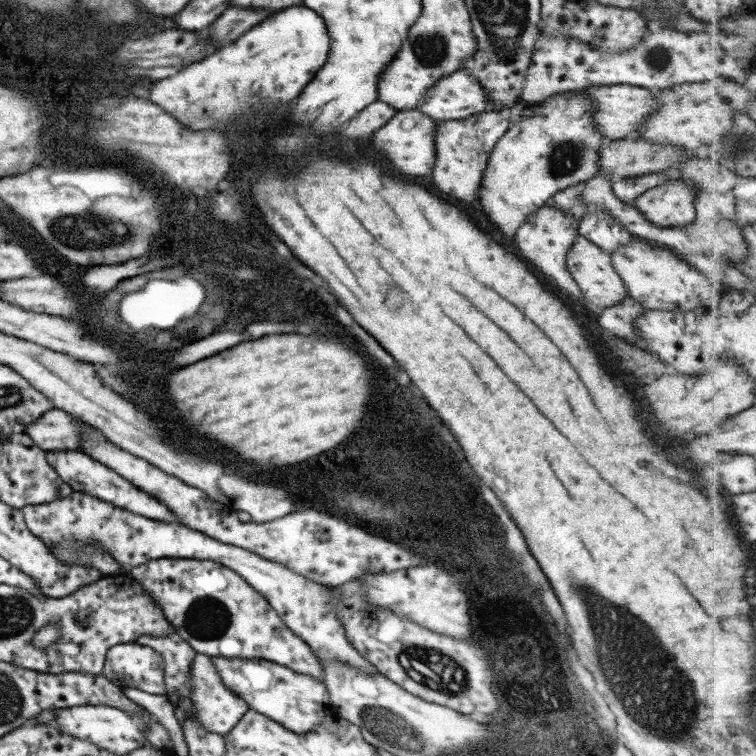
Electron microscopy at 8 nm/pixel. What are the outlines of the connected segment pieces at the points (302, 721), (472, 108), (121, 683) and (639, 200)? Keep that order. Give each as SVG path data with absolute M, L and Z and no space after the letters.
M210 657L221 682L241 697L249 709L264 714L283 728L301 734L334 712L326 686L308 674L293 672L286 666L258 658Z
M463 70L438 78L422 100L415 109L434 121L457 120L492 110L477 79Z
M123 643L110 646L104 656L103 676L120 688L138 688L165 695L163 658L148 646Z
M675 178L643 191L631 204L659 228L685 227L696 218L694 200L694 188Z

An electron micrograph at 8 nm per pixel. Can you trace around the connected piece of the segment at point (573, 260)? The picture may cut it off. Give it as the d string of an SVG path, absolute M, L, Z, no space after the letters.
M578 236L566 252L566 260L569 275L583 292L585 300L595 304L600 309L616 305L628 296L622 280L611 266L610 256L604 253L597 245L589 242L586 238Z

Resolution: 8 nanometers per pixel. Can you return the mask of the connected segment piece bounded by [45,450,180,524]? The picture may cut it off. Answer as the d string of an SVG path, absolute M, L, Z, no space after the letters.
M46 451L45 457L47 464L56 472L57 477L59 477L64 484L67 484L72 491L87 494L92 498L108 503L112 507L125 510L130 514L137 514L138 516L150 518L154 521L180 524L178 518L171 514L171 511L165 507L164 503L161 503L151 495L147 495L145 492L141 492L141 490L135 488L135 486L131 486L127 480L119 477L116 472L105 468L105 466L99 464L99 462L93 460L90 456L87 456L81 451Z

